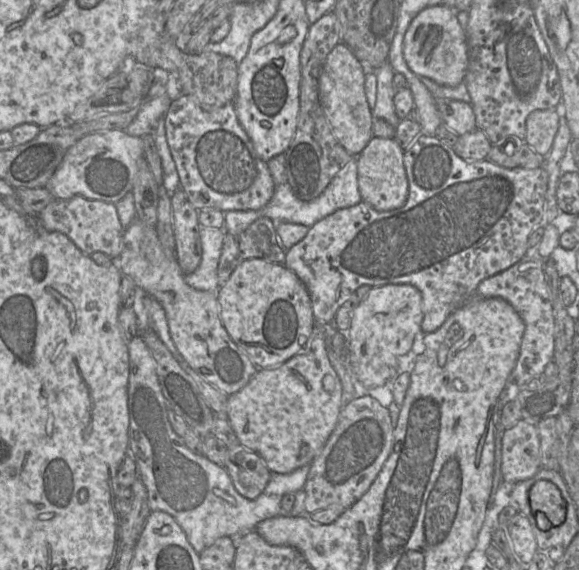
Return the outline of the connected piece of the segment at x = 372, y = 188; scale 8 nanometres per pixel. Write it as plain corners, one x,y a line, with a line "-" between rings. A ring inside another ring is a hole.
373,137
356,156
358,189
362,201
377,211
395,210
406,202
409,185
403,161
404,152
395,138

